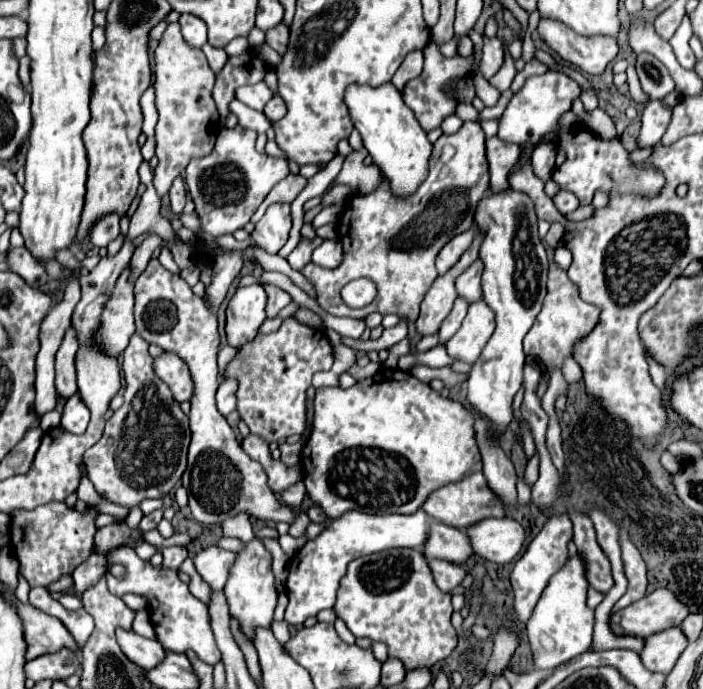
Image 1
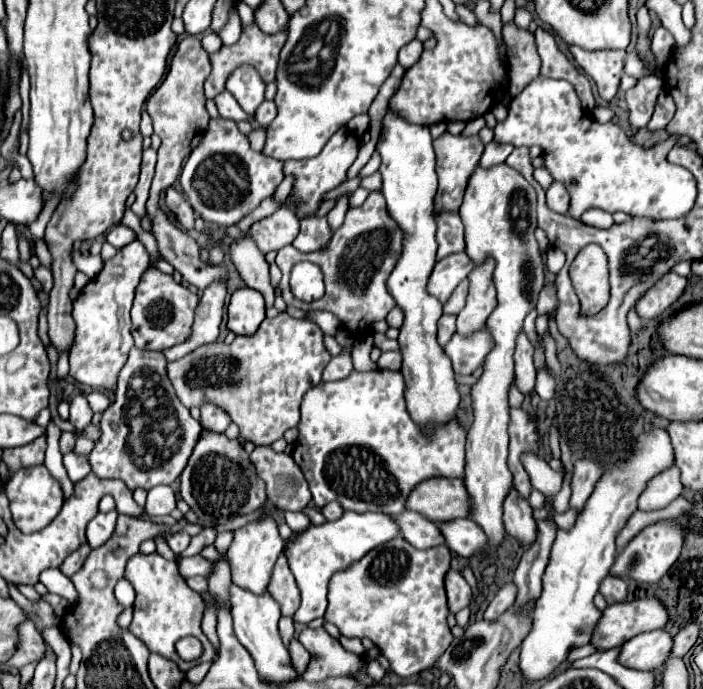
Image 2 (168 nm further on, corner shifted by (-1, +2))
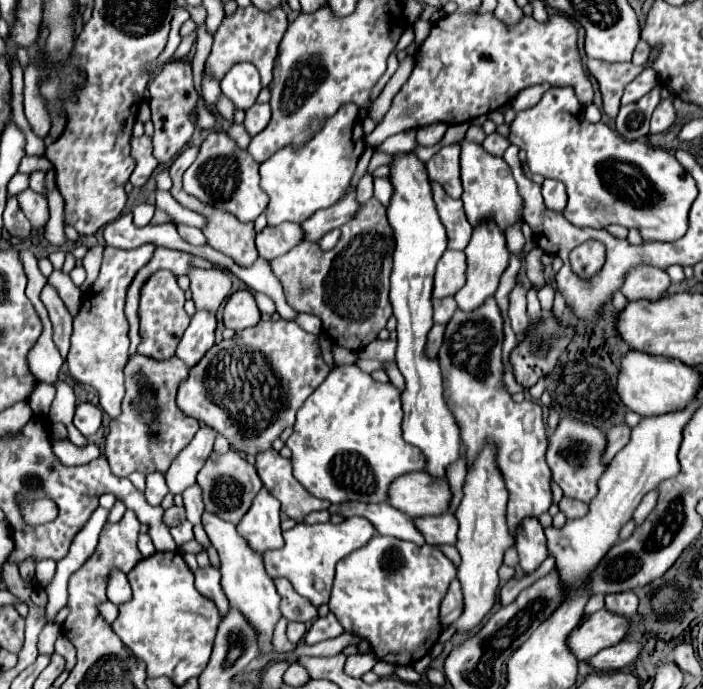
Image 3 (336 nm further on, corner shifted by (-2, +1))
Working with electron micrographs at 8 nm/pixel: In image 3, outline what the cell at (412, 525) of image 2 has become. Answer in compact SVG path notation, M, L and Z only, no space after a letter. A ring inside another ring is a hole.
M344 501L344 503L332 505L330 507L330 513L338 513L342 517L360 515L360 517L366 517L374 525L374 529L378 531L378 535L406 539L406 541L412 541L416 545L424 545L426 543L424 537L422 537L422 533L418 533L416 527L412 525L412 519L408 515L396 511L388 503Z

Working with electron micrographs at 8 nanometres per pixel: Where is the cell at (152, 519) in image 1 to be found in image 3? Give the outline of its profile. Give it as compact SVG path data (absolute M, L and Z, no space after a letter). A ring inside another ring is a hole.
M150 473L146 477L146 499L150 505L160 505L160 501L164 499L164 495L168 493L168 487L166 487L166 481L164 481L164 473Z

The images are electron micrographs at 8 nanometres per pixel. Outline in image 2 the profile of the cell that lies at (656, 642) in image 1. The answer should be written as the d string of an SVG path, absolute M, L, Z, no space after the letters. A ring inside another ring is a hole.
M651 630L627 640L621 646L621 664L635 670L657 670L673 650L673 636L667 630Z

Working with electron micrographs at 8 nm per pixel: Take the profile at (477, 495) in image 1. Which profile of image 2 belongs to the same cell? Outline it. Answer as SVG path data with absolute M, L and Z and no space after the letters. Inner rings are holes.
M431 478L411 492L407 510L419 512L439 524L455 518L469 518L471 502L463 478Z

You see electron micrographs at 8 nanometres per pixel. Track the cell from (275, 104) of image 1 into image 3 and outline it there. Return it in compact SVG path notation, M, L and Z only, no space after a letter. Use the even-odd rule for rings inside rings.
M268 103L252 105L244 115L244 129L248 135L256 135L268 125L268 121L270 121L270 105Z

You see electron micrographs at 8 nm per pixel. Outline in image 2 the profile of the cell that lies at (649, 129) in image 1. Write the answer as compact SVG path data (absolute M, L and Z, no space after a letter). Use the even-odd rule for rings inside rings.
M663 90L663 92L659 94L659 98L657 98L655 112L653 112L647 128L649 128L649 130L661 130L661 128L665 128L665 126L671 122L673 116L675 116L675 102L671 100L669 92Z

